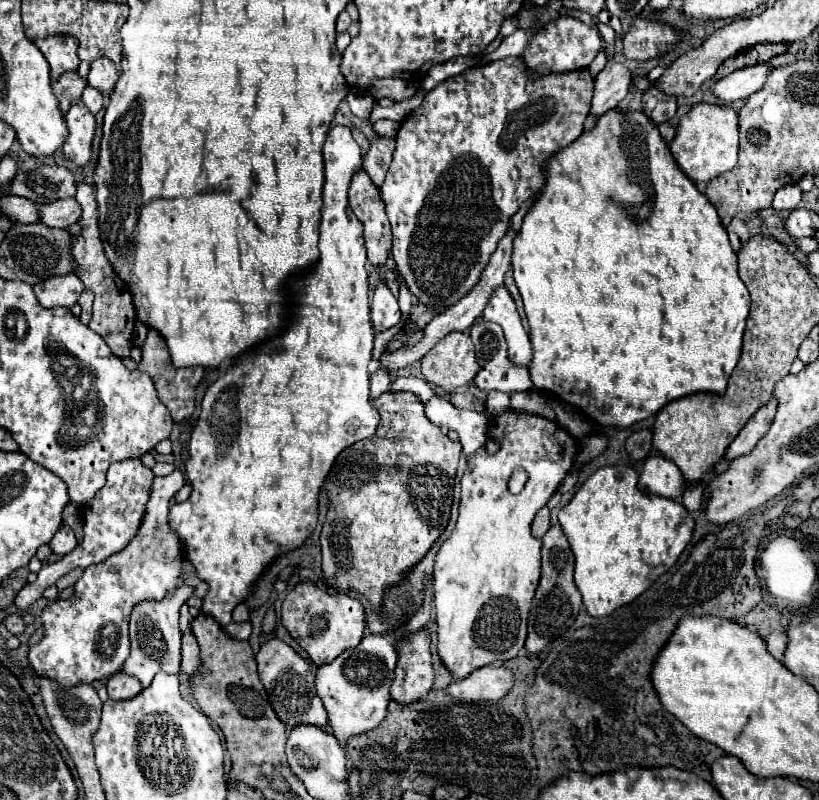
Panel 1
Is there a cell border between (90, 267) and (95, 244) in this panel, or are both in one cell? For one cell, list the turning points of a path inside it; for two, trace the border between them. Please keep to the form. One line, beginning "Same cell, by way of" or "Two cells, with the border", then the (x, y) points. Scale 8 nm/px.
Same cell, by way of (92, 256)

